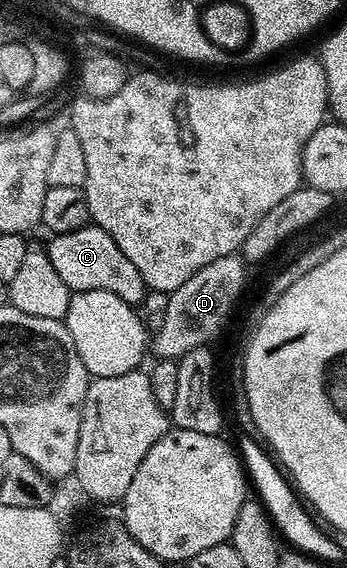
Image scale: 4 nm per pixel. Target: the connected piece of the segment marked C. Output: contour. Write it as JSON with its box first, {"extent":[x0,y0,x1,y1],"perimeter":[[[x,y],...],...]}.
{"extent":[46,224,146,304],"perimeter":[[[89,224],[78,228],[78,232],[51,235],[46,261],[51,273],[62,280],[62,284],[72,292],[77,290],[105,290],[122,296],[122,300],[133,304],[144,301],[146,287],[142,272],[130,264],[130,260],[114,244],[114,240],[98,225]]]}

